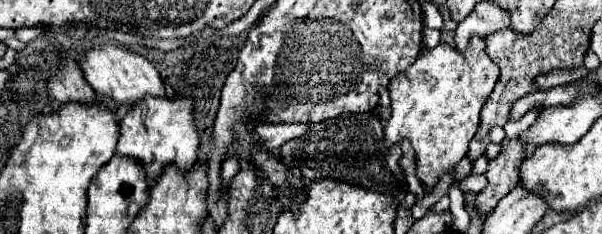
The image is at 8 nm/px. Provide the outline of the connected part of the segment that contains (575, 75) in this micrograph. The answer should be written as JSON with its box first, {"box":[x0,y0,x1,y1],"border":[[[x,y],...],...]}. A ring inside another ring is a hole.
{"box":[536,68,586,90],"border":[[[576,68],[576,72],[550,72],[550,74],[540,76],[540,80],[536,80],[536,84],[540,84],[542,90],[548,90],[552,86],[566,84],[566,80],[578,80],[584,74],[586,74],[586,68]]]}

